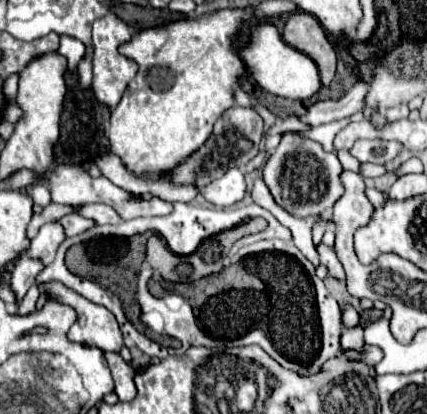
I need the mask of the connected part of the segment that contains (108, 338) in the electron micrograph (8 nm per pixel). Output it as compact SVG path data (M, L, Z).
M41 285L39 287L43 293L49 293L55 301L71 305L77 311L77 321L71 326L67 337L73 343L89 343L95 345L99 349L105 351L115 351L119 353L123 347L123 333L117 325L115 315L93 303L87 301L85 297L81 297L79 293L63 287L63 285Z

